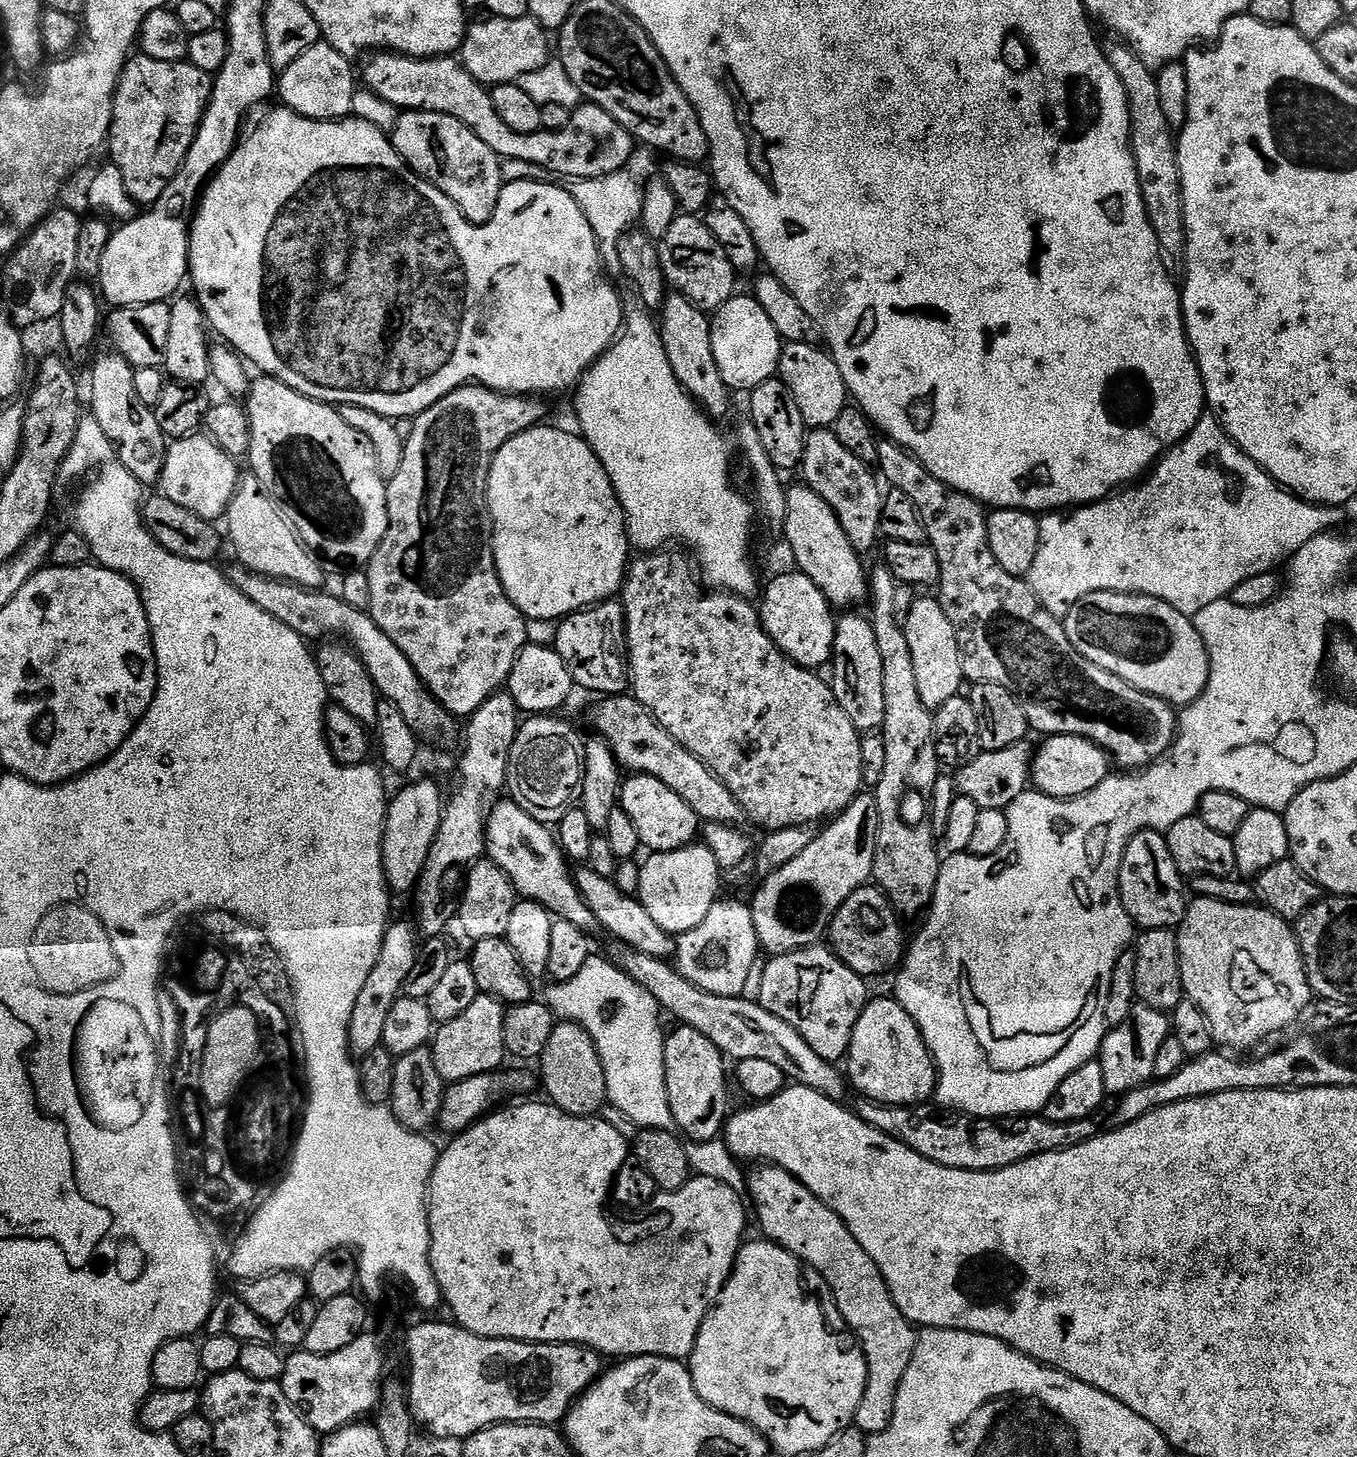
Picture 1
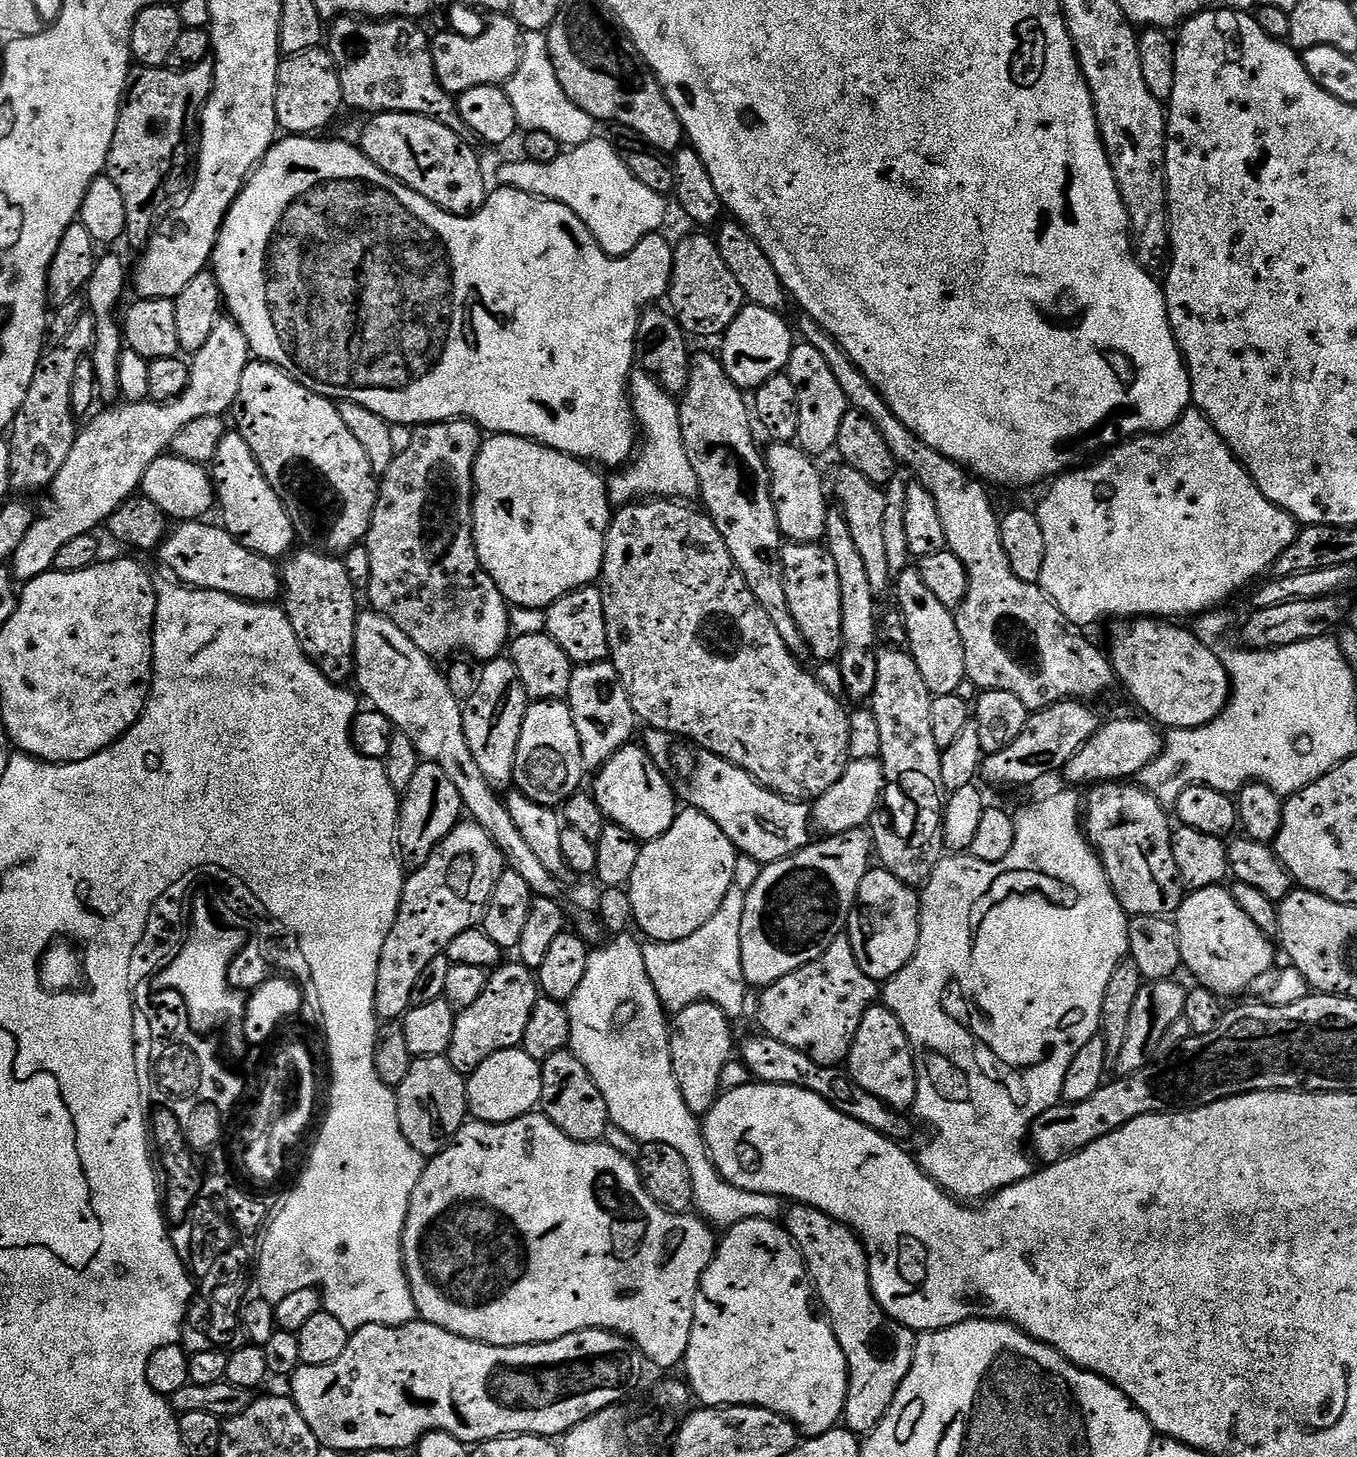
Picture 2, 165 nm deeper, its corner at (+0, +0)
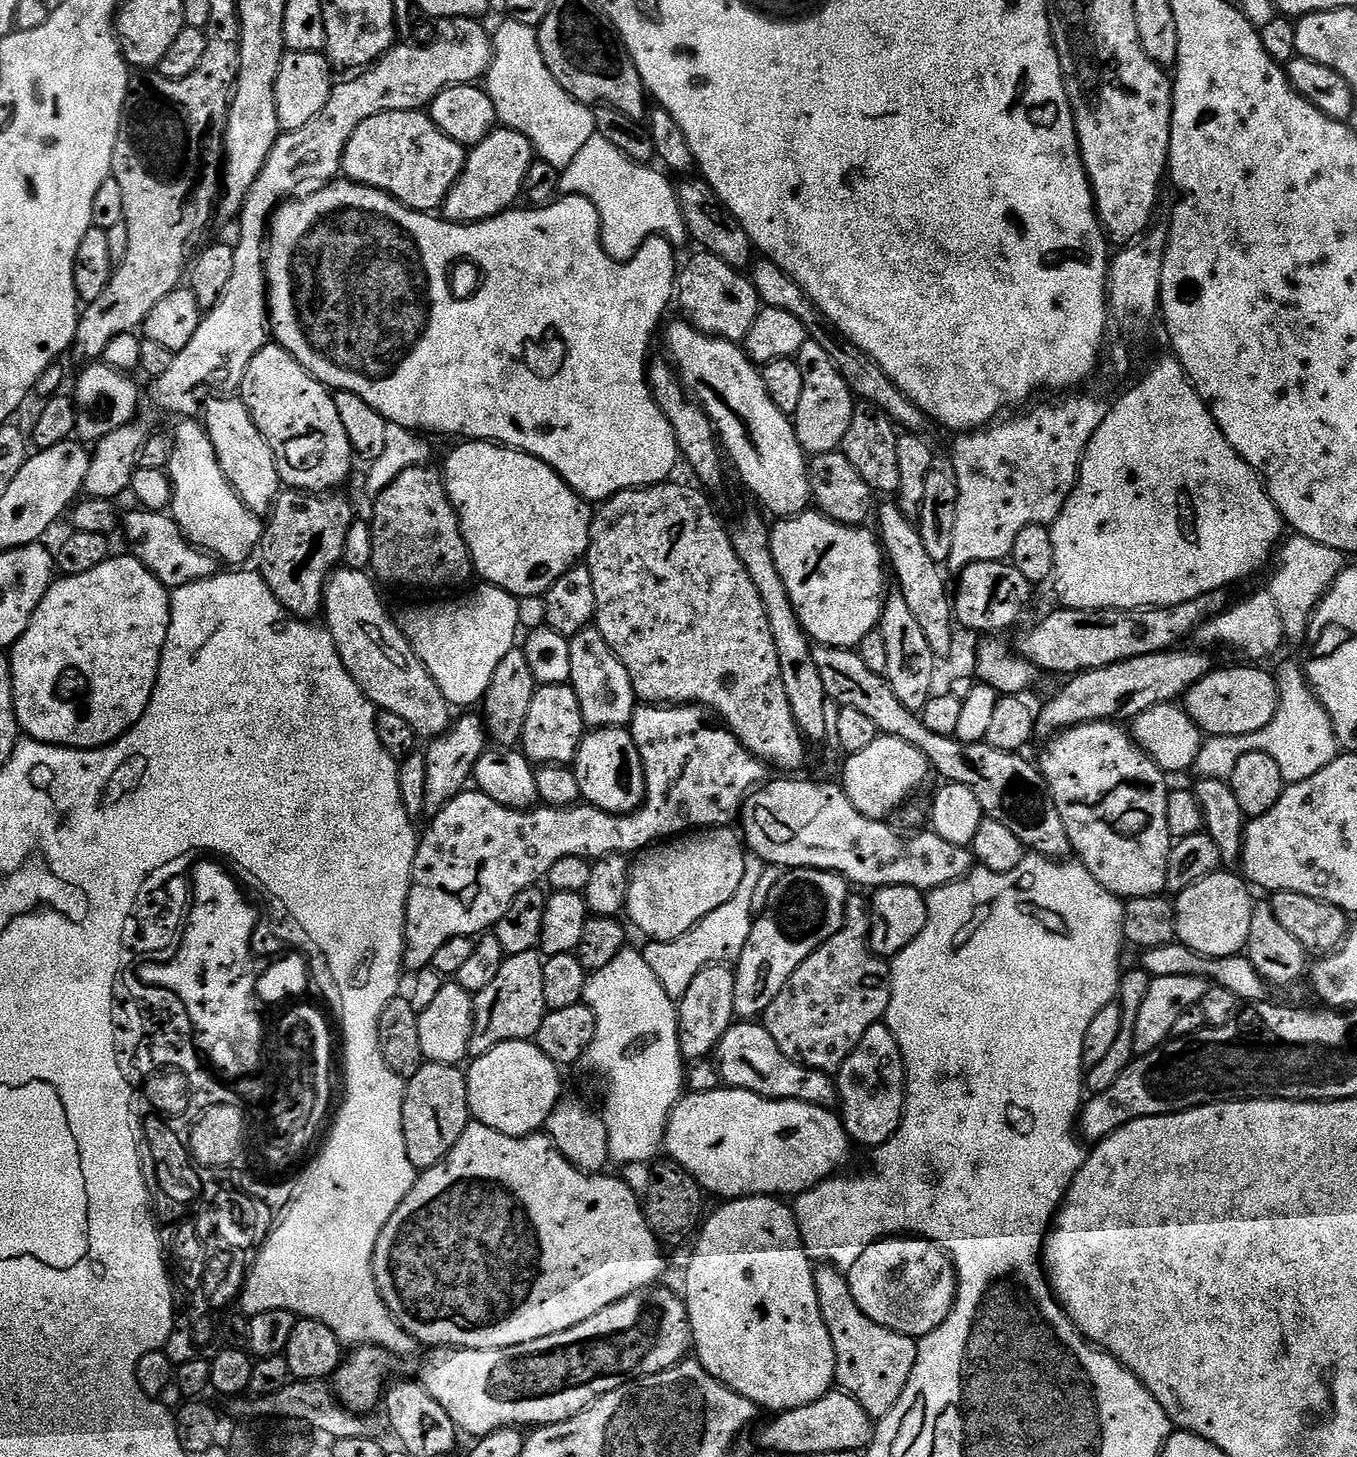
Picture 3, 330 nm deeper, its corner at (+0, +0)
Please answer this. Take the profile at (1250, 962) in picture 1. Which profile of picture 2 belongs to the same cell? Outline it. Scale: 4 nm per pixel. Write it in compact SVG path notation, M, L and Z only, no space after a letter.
M1227 887L1189 891L1180 909L1174 913L1174 919L1178 930L1181 965L1186 972L1188 968L1199 987L1209 988L1221 998L1238 995L1259 976L1266 975L1268 971L1271 973L1277 967L1277 945L1252 921L1250 914L1246 914L1246 910L1234 902Z

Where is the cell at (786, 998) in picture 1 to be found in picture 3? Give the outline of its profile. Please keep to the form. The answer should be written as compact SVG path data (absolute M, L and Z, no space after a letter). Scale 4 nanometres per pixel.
M852 894L846 902L842 930L822 942L822 946L790 974L778 998L764 1011L762 1023L786 1058L832 1074L846 1062L858 1042L862 1042L862 1034L887 1017L891 993L889 965L868 946L865 897L863 900Z

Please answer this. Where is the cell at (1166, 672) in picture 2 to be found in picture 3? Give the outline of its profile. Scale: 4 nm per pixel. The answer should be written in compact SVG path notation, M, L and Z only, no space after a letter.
M1250 666L1254 668L1220 668L1217 670L1209 671L1208 675L1203 676L1193 688L1189 688L1187 692L1184 693L1182 697L1182 707L1185 712L1187 712L1188 717L1199 726L1201 733L1207 734L1209 737L1214 736L1249 736L1254 734L1258 730L1262 730L1267 726L1274 714L1276 713L1276 708L1280 705L1280 694L1278 691L1278 680L1275 675L1271 676L1268 672L1263 672L1260 666Z

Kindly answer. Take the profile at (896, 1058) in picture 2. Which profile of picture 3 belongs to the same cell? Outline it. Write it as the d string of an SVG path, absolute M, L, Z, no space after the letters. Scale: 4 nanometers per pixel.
M887 1023L870 1026L862 1034L862 1042L846 1058L834 1076L838 1104L842 1111L842 1125L849 1141L865 1144L875 1150L885 1144L898 1130L904 1117L904 1059L894 1034Z

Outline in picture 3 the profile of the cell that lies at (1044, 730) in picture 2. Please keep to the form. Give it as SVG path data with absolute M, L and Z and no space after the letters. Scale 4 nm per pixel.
M1180 651L1146 654L1089 672L1076 673L1041 712L1035 713L1035 735L1047 742L1067 728L1079 724L1093 724L1099 720L1131 722L1138 714L1154 706L1179 701L1189 688L1193 688L1210 671L1206 653Z

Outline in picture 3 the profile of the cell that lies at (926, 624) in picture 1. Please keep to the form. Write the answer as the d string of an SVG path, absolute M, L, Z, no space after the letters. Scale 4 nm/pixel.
M899 503L884 504L875 509L874 524L878 529L878 539L884 549L887 567L896 575L899 595L904 597L906 606L914 614L918 626L922 626L922 634L926 634L926 642L930 642L930 650L937 658L944 658L952 652L952 628L954 629L954 613L950 588L944 585L941 565L930 558L926 546L922 546L920 529L913 521L902 514Z

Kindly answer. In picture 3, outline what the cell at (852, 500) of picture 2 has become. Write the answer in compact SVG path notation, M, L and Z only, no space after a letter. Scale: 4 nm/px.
M893 594L885 599L878 631L882 638L886 638L886 670L883 677L887 680L890 690L894 690L894 698L898 698L898 702L906 710L919 714L933 691L932 683L936 680L938 658L930 650L930 642L926 642L926 634L922 634L922 626L918 626L903 596Z

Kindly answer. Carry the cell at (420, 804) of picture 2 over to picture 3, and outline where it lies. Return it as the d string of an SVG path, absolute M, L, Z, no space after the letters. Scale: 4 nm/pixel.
M472 714L461 715L464 717L462 717L461 720L459 717L459 719L449 727L448 731L435 737L435 739L429 743L432 745L423 753L426 758L426 802L424 803L424 811L429 817L437 816L456 795L469 787L470 781L474 776L475 766L486 751L486 733L483 719L481 719L479 715L468 715Z

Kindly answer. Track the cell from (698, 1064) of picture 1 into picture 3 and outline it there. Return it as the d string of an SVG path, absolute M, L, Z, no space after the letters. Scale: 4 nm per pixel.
M712 964L708 968L702 969L700 973L694 978L694 982L690 982L690 990L686 990L686 994L678 1002L678 1023L680 1025L680 1054L685 1061L695 1062L697 1060L703 1060L705 1058L711 1057L716 1051L718 1042L726 1034L726 1030L732 1027L734 1023L734 1017L736 1016L736 1011L734 1010L734 982L736 981L736 973L731 967L722 964Z

